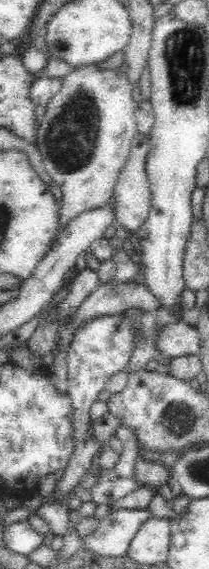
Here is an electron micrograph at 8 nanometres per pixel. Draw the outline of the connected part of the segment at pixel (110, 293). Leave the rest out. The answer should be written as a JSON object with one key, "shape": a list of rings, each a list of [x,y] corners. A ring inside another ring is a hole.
{"shape":[[[114,279],[105,284],[100,282],[75,311],[72,322],[68,325],[61,323],[58,337],[65,346],[69,346],[81,322],[101,314],[125,313],[129,308],[141,308],[143,311],[154,312],[162,308],[162,304],[144,283],[137,284],[135,281],[118,283]]]}

